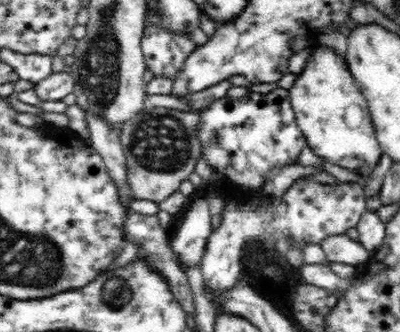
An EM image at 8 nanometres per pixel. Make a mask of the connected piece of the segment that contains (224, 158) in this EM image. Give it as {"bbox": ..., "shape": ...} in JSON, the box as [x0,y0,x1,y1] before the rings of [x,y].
{"bbox":[198,88,307,192],"shape":[[[276,88],[265,94],[250,91],[241,99],[225,97],[201,111],[198,138],[202,154],[214,173],[228,179],[231,187],[239,192],[262,187],[274,169],[298,162],[300,152],[307,146],[304,134],[297,126],[287,90]]]}

